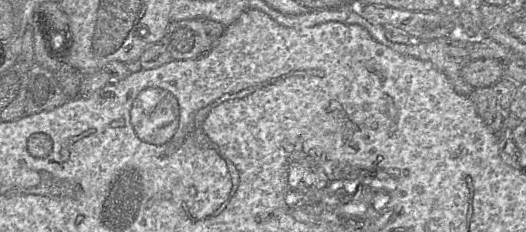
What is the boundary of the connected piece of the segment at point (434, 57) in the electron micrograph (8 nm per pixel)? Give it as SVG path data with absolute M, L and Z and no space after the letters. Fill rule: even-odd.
M385 38L385 41L389 43L391 49L400 54L431 62L447 76L455 92L459 95L470 97L472 94L474 88L466 83L461 76L463 62L446 52L446 40L444 38L423 42L411 39L411 42L407 44L394 43L387 38Z

